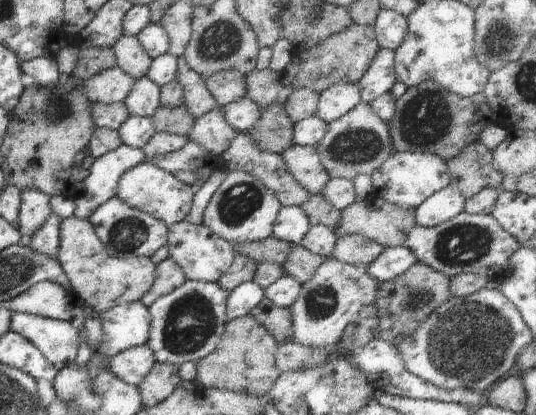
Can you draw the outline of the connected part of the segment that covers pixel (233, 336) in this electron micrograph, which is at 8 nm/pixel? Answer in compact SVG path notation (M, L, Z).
M248 313L225 324L217 348L196 363L197 377L194 380L207 389L268 394L281 374L275 364L277 348L275 338Z

